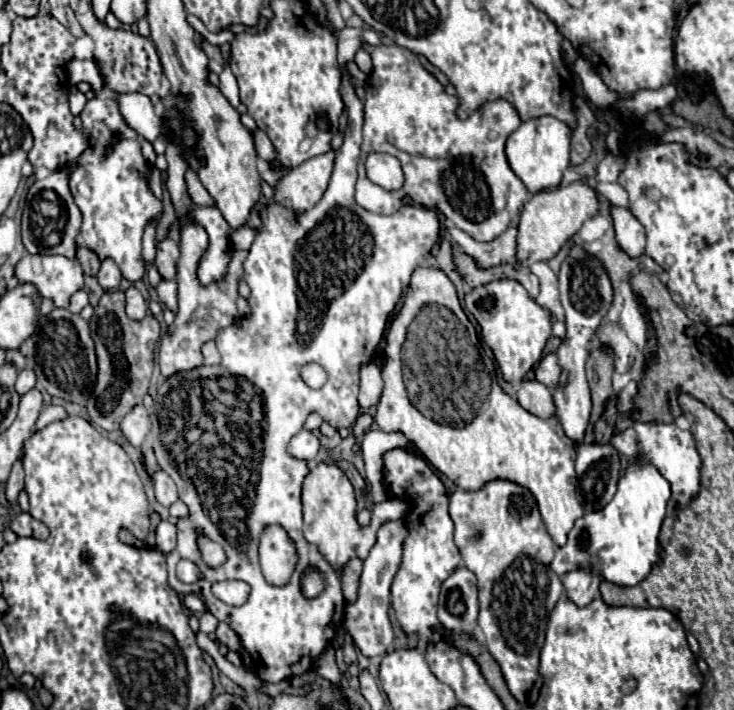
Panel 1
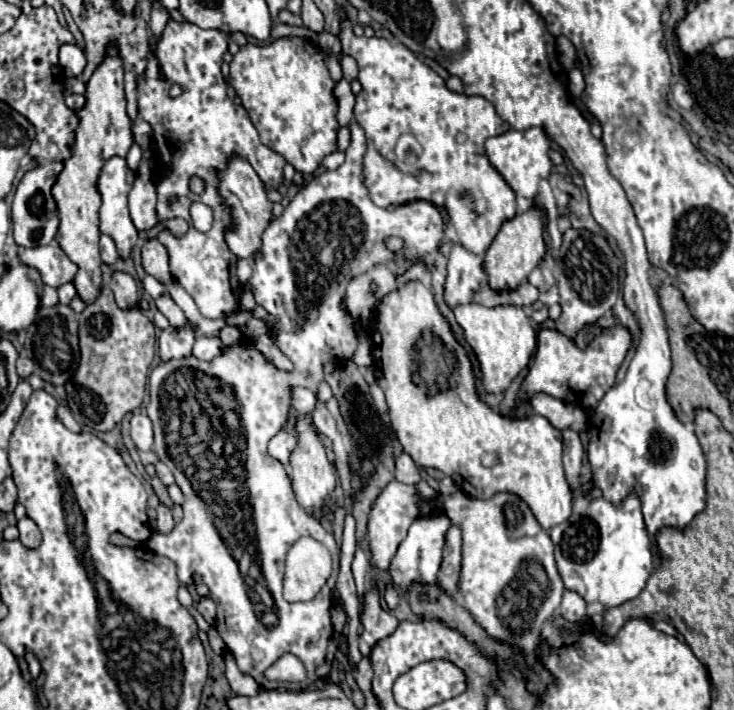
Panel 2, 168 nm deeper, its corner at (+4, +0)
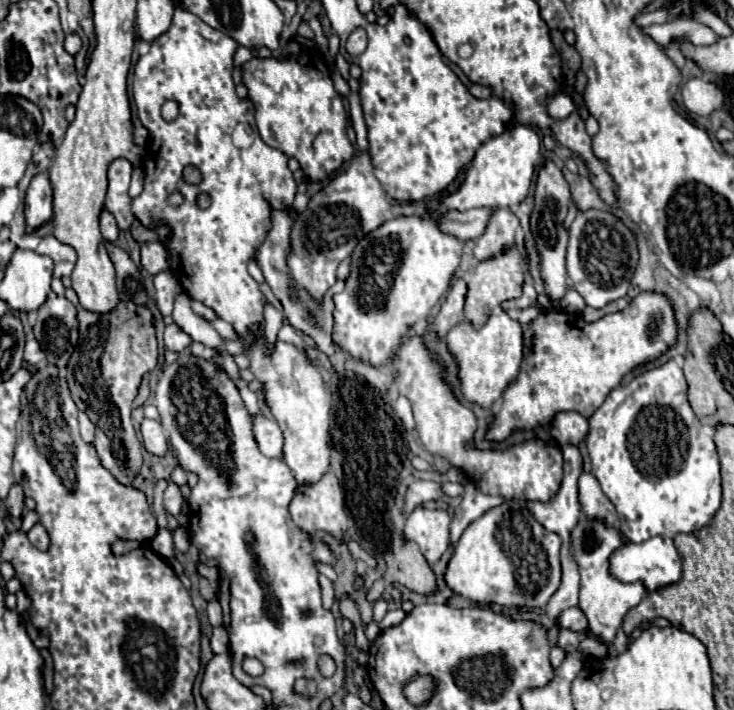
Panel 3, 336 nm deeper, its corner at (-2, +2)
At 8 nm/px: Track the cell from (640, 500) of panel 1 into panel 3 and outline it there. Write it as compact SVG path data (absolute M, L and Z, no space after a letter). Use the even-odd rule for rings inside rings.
M581 517L577 527L571 533L571 543L575 549L575 561L581 573L581 589L579 589L579 609L585 613L589 621L589 629L599 637L601 643L611 643L617 635L617 629L623 623L623 617L629 609L639 605L645 595L641 583L621 583L609 573L609 555L621 545L621 533L603 521L589 521Z

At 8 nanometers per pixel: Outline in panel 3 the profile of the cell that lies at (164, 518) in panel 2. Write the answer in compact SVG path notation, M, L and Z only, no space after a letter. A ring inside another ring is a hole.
M169 481L167 489L165 489L165 497L163 497L163 503L165 503L165 509L167 513L171 515L179 515L181 513L181 505L183 505L183 495L181 495L181 489L177 483Z

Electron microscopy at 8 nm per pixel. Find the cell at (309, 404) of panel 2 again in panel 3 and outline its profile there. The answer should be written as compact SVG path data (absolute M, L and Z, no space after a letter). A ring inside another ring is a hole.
M267 303L265 305L265 345L267 345L267 351L271 351L271 347L277 339L277 331L281 327L283 327L283 313L277 307L273 307L271 303Z

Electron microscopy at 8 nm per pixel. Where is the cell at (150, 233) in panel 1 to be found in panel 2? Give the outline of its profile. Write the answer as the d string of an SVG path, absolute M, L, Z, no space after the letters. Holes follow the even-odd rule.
M139 171L133 191L129 193L129 211L137 229L151 229L153 225L157 225L159 217L155 211L155 203L157 203L157 191L153 175L151 171Z

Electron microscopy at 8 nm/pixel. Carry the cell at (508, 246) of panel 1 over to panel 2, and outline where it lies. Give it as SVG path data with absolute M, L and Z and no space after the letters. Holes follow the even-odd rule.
M453 243L449 257L449 275L445 283L445 301L449 307L475 299L475 289L487 281L485 257L473 255L461 243Z

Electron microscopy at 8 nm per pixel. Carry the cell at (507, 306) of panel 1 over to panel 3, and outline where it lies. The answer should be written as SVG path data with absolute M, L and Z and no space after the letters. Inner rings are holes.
M507 313L491 315L481 329L473 329L471 323L461 321L449 331L447 349L457 361L457 377L463 399L489 409L501 399L505 387L519 373L519 365L523 361L523 327Z

